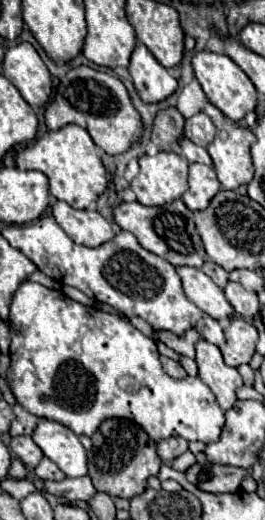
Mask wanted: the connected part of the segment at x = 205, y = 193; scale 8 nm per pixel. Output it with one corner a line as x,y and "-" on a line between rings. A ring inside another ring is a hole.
190,164
188,184
190,188
182,196
182,200
190,210
204,210
204,206
208,206
208,202
220,190
220,182
216,178
214,168
204,166
204,164

